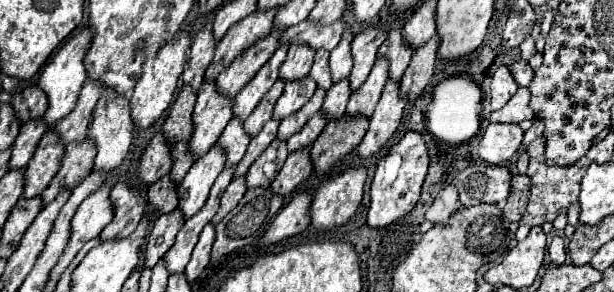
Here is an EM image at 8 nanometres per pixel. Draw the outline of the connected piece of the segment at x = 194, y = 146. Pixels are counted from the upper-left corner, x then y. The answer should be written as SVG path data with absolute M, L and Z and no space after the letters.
M205 82L199 90L197 104L193 110L193 134L189 140L189 154L197 162L209 148L215 146L217 138L231 120L233 100L225 100L215 92L213 82Z

